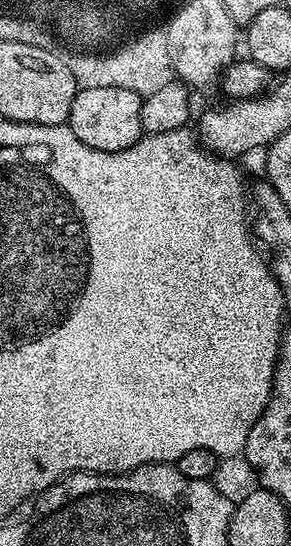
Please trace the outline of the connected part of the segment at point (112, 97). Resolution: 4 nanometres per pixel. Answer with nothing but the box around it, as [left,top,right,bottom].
[69,88,144,152]

